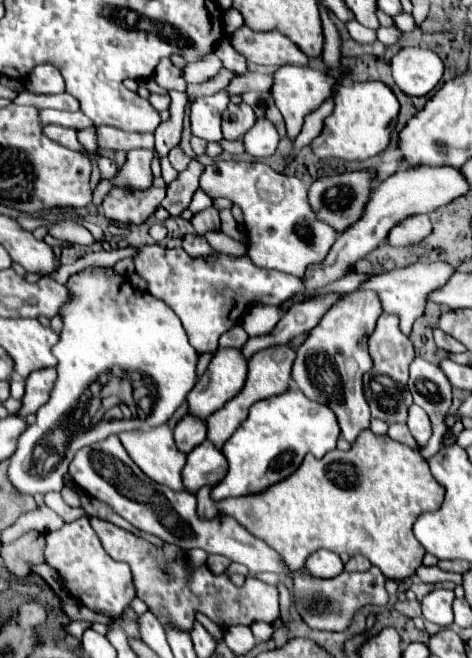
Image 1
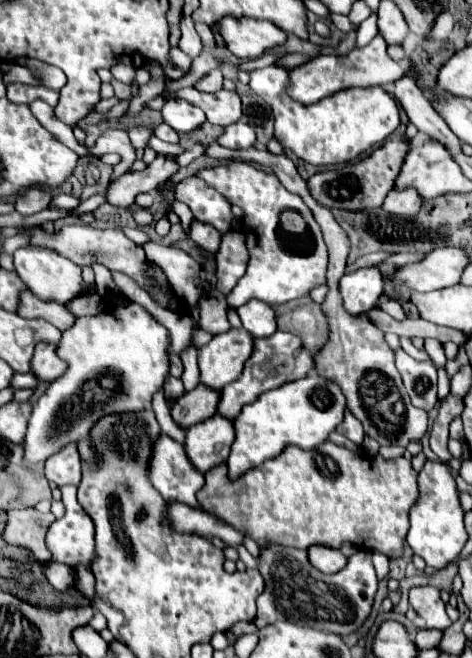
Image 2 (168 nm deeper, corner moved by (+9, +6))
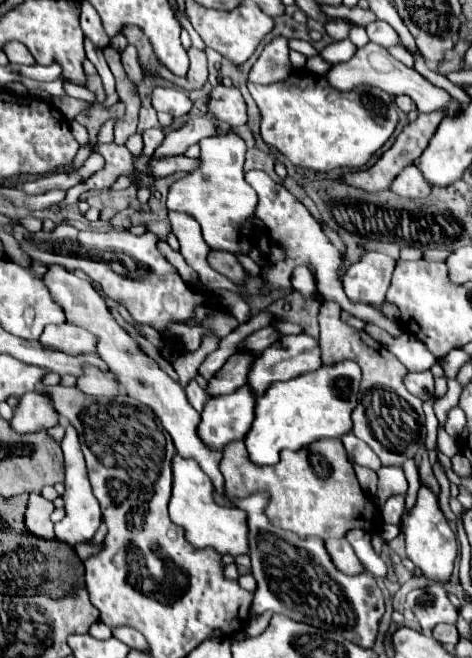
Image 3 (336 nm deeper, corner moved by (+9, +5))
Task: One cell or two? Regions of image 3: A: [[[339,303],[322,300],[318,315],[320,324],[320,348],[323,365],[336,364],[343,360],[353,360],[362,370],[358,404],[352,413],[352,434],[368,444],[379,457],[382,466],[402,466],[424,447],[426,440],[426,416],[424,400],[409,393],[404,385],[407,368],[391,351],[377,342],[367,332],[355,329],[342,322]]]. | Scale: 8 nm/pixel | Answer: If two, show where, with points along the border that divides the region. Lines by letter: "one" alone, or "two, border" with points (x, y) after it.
A: one

